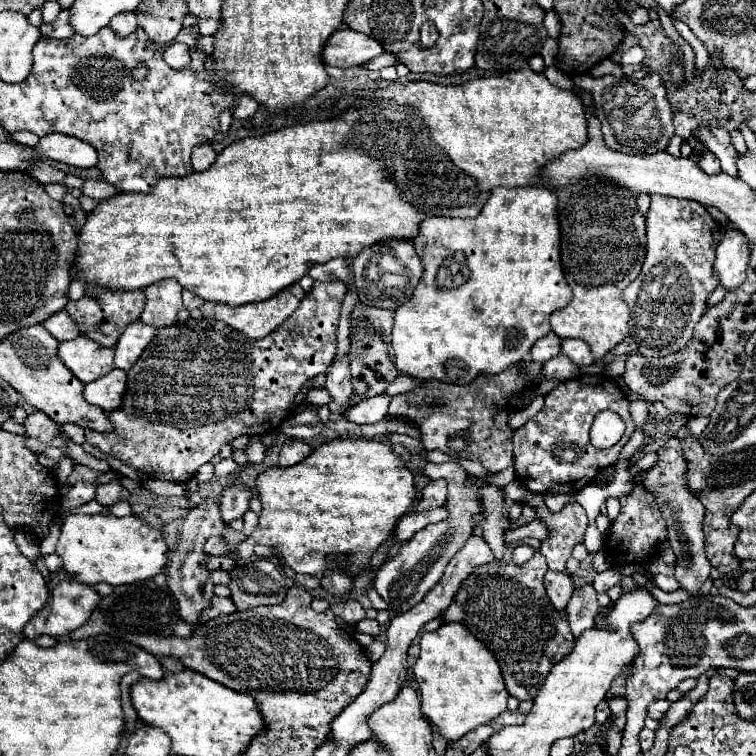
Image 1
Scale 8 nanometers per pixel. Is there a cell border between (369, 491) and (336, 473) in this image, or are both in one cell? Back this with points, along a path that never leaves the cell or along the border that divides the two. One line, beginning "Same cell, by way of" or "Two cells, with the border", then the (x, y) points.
Same cell, by way of (353, 486)

